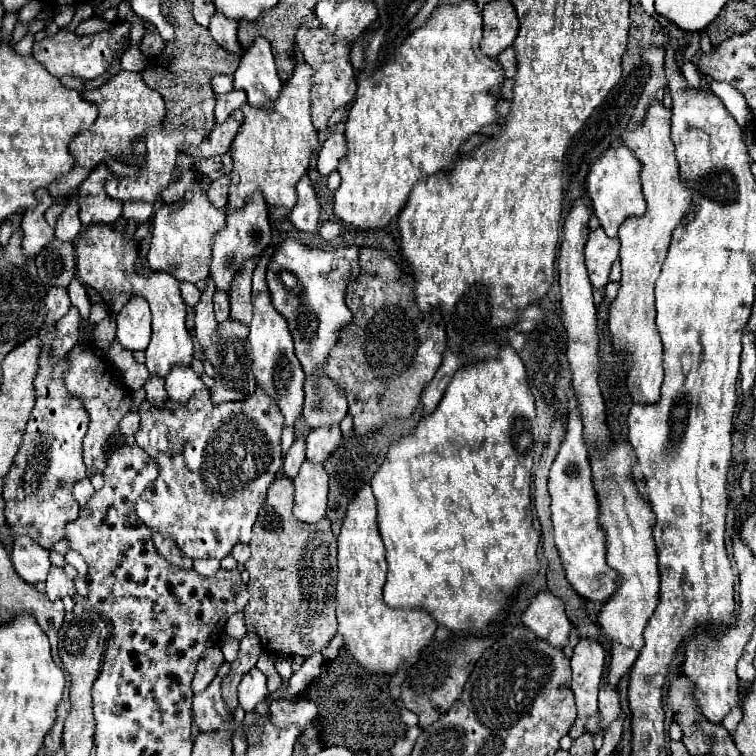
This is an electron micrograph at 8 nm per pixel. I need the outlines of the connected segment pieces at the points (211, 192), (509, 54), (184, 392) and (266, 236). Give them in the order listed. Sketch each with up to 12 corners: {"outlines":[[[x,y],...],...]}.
{"outlines":[[[228,176],[208,186],[206,196],[218,208],[228,202]],[[514,50],[500,52],[496,62],[506,78],[516,74]],[[174,366],[166,392],[184,404],[206,386],[190,366]],[[262,192],[226,208],[226,226],[212,238],[218,290],[272,240]]]}

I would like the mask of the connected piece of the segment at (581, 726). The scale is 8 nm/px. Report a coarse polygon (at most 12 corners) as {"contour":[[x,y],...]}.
{"contour":[[580,640],[572,656],[572,692],[578,718],[570,738],[586,732],[598,712],[606,652]]}

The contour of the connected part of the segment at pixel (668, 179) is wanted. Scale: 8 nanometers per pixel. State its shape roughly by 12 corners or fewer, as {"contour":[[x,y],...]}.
{"contour":[[654,100],[622,134],[648,210],[622,222],[610,332],[634,404],[664,380],[654,282],[690,188]]}

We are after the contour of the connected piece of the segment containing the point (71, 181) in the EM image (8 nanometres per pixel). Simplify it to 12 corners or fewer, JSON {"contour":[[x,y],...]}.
{"contour":[[140,72],[84,90],[90,130],[70,142],[76,162],[48,186],[68,196],[110,156],[144,154],[146,126],[166,114]]}

